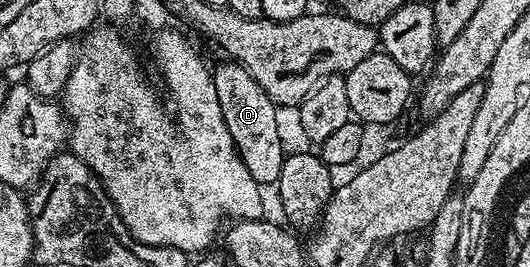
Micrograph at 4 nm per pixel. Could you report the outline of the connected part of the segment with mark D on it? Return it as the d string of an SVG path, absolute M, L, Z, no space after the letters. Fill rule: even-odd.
M224 59L220 66L215 66L212 78L214 91L218 91L218 103L222 107L222 119L226 119L230 139L234 139L234 147L242 163L246 163L246 171L254 175L261 187L275 186L278 175L282 175L282 163L286 156L286 148L280 142L280 121L276 118L278 107L270 95L258 87L254 75L231 59Z

